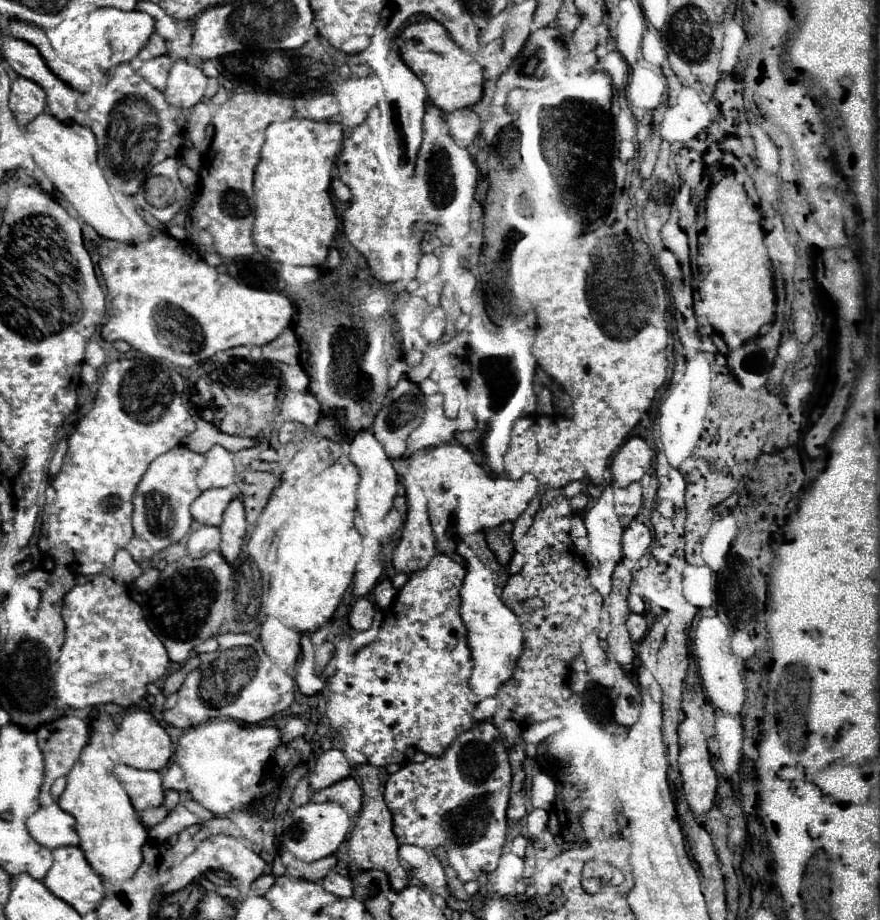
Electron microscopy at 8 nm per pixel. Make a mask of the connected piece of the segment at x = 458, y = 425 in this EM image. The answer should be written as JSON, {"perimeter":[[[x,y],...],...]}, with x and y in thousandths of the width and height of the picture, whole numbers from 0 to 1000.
{"perimeter":[[[499,427],[488,429],[483,434],[481,458],[465,473],[463,492],[458,497],[467,497],[476,488],[513,479],[517,468],[533,468],[538,464],[540,464],[540,458],[538,458],[538,451],[533,447],[524,445],[524,449],[517,455],[510,455],[503,451],[503,432]]]}

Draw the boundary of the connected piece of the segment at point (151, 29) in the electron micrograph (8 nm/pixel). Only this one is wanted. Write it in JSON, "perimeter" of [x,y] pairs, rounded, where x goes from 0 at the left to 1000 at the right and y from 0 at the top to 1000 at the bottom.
{"perimeter":[[[113,8],[99,16],[97,25],[78,42],[74,42],[67,55],[81,68],[90,71],[92,75],[99,75],[99,77],[117,75],[119,77],[140,66],[149,66],[169,47],[169,40],[174,36],[176,36],[176,21],[160,10],[140,12],[131,8]]]}

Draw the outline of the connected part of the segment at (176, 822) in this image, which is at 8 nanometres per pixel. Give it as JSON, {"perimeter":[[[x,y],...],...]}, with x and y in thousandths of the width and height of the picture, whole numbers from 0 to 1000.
{"perimeter":[[[201,875],[201,877],[185,890],[185,895],[176,897],[176,899],[169,903],[169,908],[172,908],[174,912],[188,914],[188,912],[192,912],[194,908],[206,905],[210,899],[217,899],[217,897],[222,897],[222,895],[224,895],[224,888],[222,888],[213,877]]]}

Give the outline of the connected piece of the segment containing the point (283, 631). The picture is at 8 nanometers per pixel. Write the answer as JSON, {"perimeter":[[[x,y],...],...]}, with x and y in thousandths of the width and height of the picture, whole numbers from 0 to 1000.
{"perimeter":[[[303,671],[297,679],[297,699],[308,718],[326,729],[342,708],[340,703],[340,686],[331,686],[331,682],[317,677],[313,671]]]}

